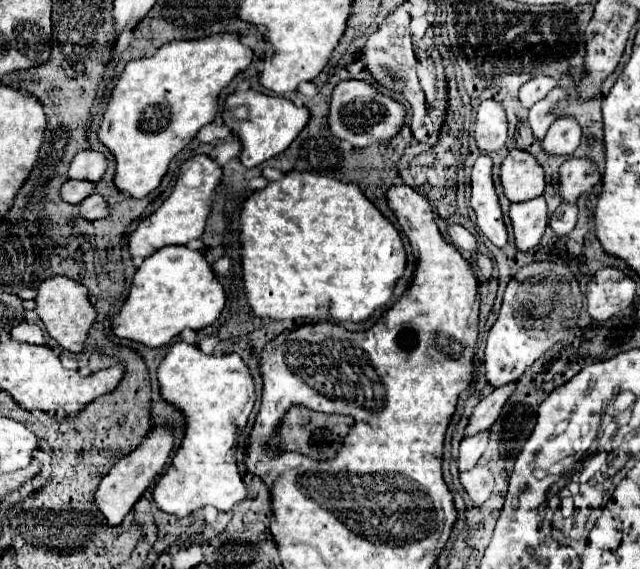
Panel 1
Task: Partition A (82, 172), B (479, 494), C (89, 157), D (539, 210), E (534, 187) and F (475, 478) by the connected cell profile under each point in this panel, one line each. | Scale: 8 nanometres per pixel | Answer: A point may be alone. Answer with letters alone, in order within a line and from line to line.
A C
B F
D
E

